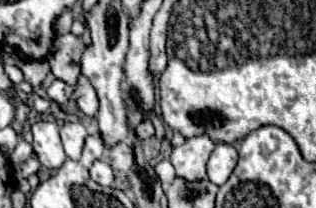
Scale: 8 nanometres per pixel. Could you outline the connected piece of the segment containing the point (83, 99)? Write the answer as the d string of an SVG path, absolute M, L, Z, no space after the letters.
M80 75L80 77L78 77L78 83L74 85L72 101L74 101L76 107L78 107L80 111L84 111L88 117L94 117L96 111L98 111L96 91L94 91L94 87L90 85L90 81L88 81L84 75Z

